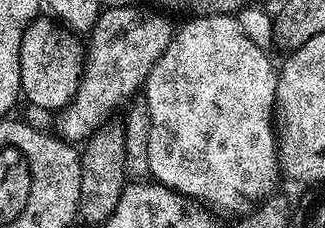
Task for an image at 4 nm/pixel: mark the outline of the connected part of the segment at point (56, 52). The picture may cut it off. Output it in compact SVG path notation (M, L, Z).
M37 17L33 19L32 24L26 29L22 37L20 46L20 89L23 98L29 104L40 105L53 113L59 113L71 103L72 98L78 93L80 78L84 76L84 65L86 62L86 47L82 42L81 36L68 30L61 25L55 18Z

